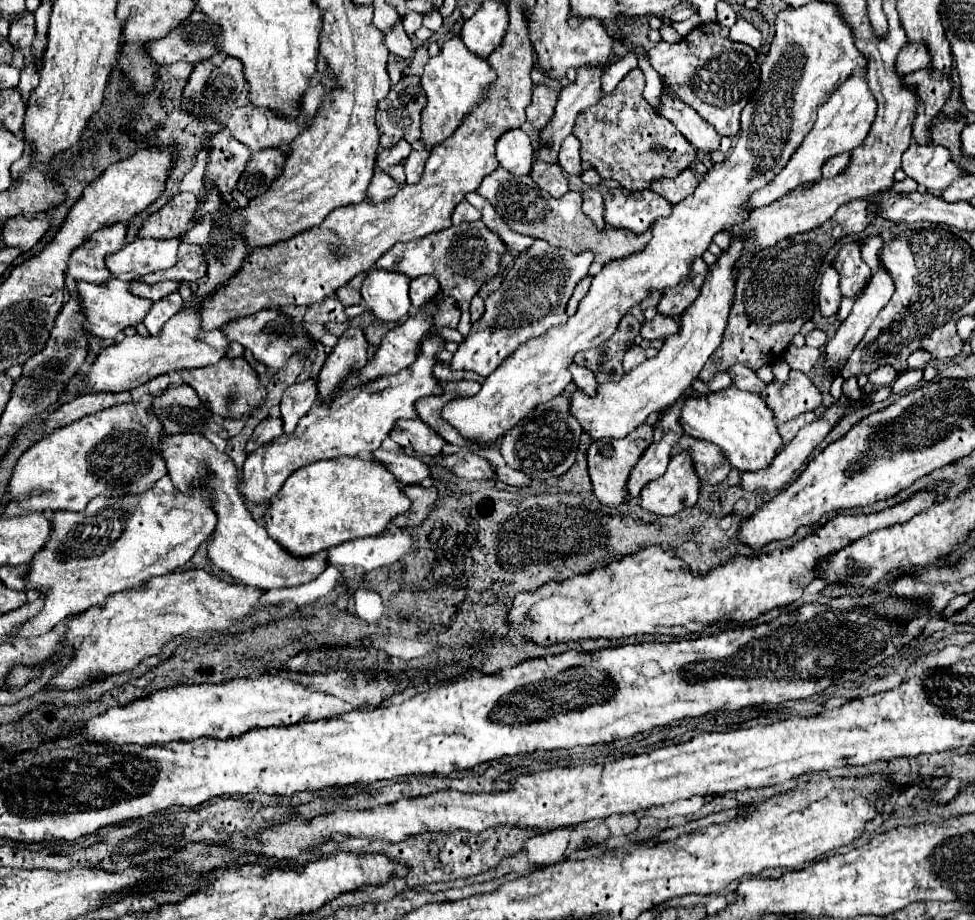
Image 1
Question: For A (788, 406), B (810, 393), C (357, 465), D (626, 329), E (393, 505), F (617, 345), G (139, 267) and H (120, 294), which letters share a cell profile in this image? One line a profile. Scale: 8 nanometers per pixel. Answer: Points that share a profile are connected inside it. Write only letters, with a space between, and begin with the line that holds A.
A B
C E
D F
G
H

